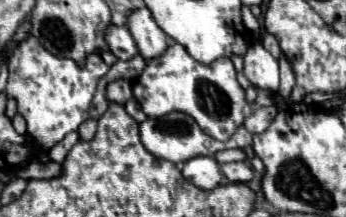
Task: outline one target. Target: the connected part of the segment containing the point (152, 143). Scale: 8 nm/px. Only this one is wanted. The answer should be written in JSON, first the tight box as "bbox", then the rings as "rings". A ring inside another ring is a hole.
{"bbox":[139,112,225,164],"rings":[[[171,112],[171,114],[161,116],[161,118],[147,118],[145,122],[139,124],[139,134],[141,134],[143,146],[151,154],[155,154],[157,158],[169,160],[173,164],[183,164],[183,162],[187,162],[191,158],[197,158],[197,156],[213,156],[219,150],[225,150],[223,142],[213,140],[211,136],[207,136],[199,128],[199,124],[183,112]]]}

